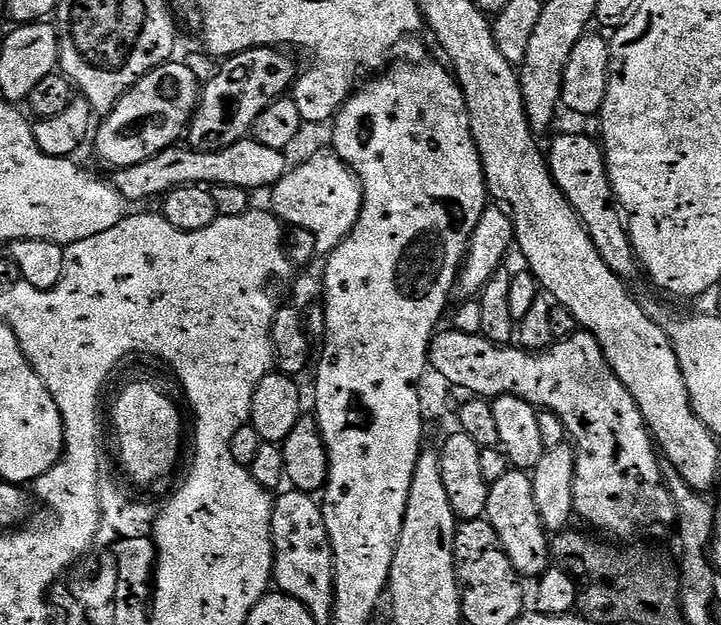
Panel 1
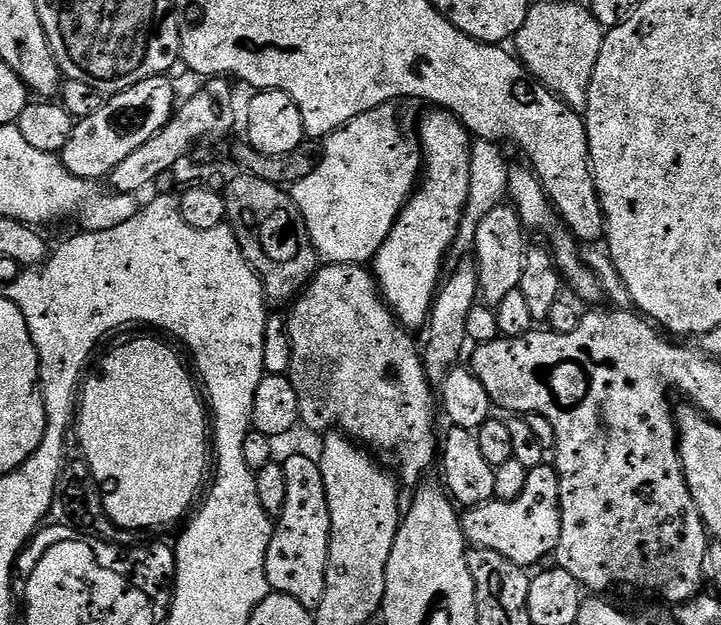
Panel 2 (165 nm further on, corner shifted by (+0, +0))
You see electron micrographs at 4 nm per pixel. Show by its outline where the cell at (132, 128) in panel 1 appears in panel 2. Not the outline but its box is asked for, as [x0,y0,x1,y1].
[62,75,178,181]

